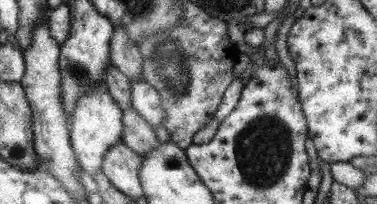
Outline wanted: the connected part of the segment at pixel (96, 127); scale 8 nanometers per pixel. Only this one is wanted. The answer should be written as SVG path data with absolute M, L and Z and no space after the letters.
M105 84L92 87L88 93L78 99L76 108L68 119L70 125L70 142L78 165L82 170L93 174L102 169L105 154L111 147L122 141L122 117L122 109L116 105Z

